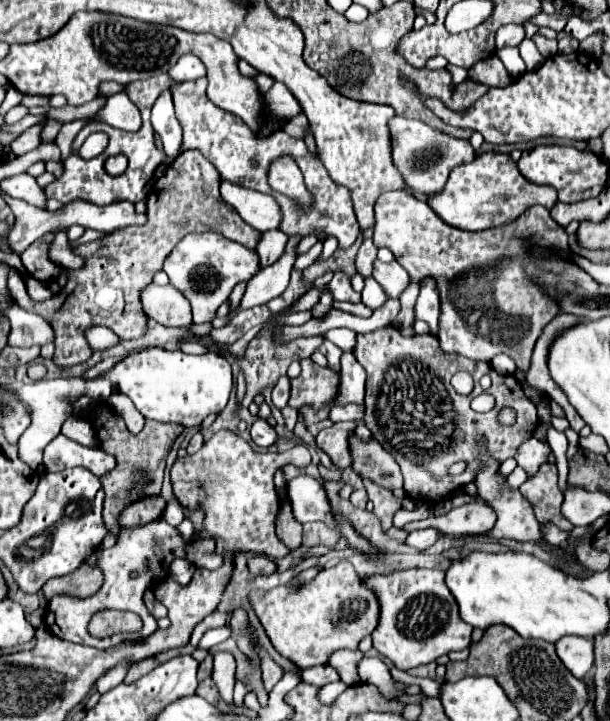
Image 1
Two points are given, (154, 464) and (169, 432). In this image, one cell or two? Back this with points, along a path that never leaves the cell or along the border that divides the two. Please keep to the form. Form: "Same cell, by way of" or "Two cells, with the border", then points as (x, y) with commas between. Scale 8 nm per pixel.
Same cell, by way of (162, 448)

